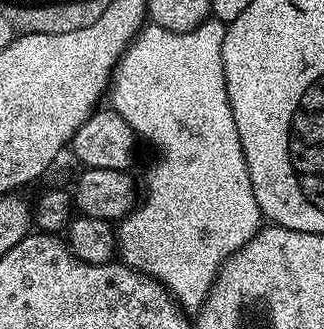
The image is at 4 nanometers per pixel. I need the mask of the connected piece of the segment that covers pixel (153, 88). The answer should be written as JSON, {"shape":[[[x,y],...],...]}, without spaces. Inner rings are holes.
{"shape":[[[208,19],[195,29],[189,32],[173,32],[167,28],[161,28],[160,25],[151,23],[144,26],[136,34],[135,39],[127,46],[126,52],[121,56],[119,63],[112,74],[112,82],[109,86],[109,103],[115,112],[117,112],[134,132],[143,140],[147,139],[151,144],[159,148],[160,155],[155,166],[147,173],[147,198],[140,200],[135,208],[122,218],[117,225],[117,253],[121,258],[122,264],[130,265],[131,268],[143,273],[147,277],[152,277],[154,281],[160,281],[171,296],[183,306],[187,311],[198,311],[202,309],[207,296],[211,294],[213,283],[219,274],[219,268],[232,257],[249,239],[253,239],[264,224],[265,218],[262,211],[259,210],[259,204],[253,193],[249,171],[245,159],[238,152],[231,153],[231,149],[226,144],[238,138],[236,133],[236,123],[233,120],[231,104],[228,102],[228,89],[225,85],[224,77],[224,59],[223,45],[224,35],[226,33],[226,24],[214,19]],[[191,153],[199,161],[191,161]],[[214,157],[227,157],[218,165],[217,162],[211,161]]]}

